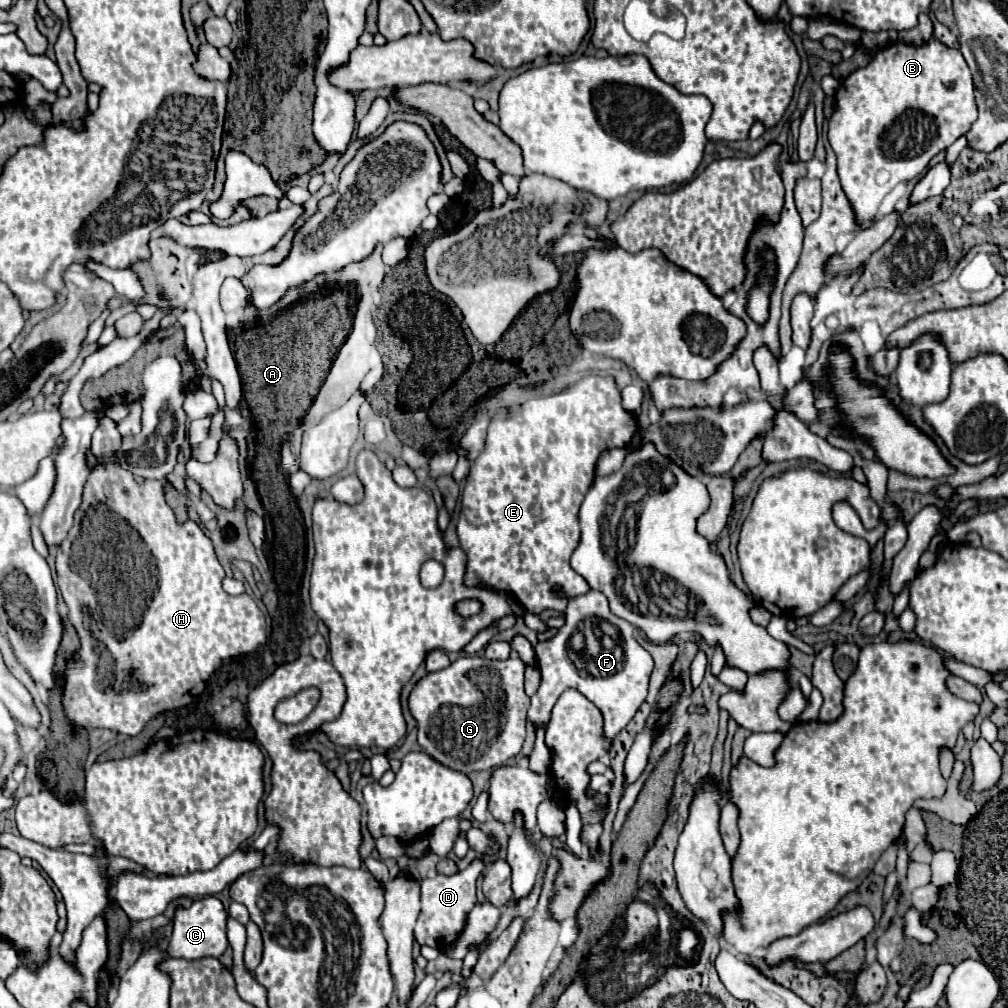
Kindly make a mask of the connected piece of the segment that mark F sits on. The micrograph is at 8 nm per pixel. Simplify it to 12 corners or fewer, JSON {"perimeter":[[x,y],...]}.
{"perimeter":[[590,590],[536,644],[528,710],[546,728],[566,688],[610,742],[646,698],[652,656]]}

